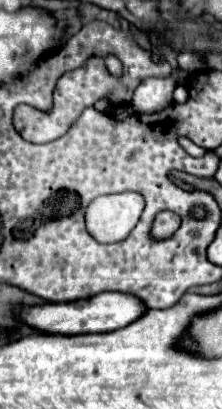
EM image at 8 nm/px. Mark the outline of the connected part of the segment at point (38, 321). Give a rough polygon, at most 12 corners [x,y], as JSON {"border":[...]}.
{"border":[[134,294],[22,308],[20,318],[50,334],[110,332],[146,306]]}

